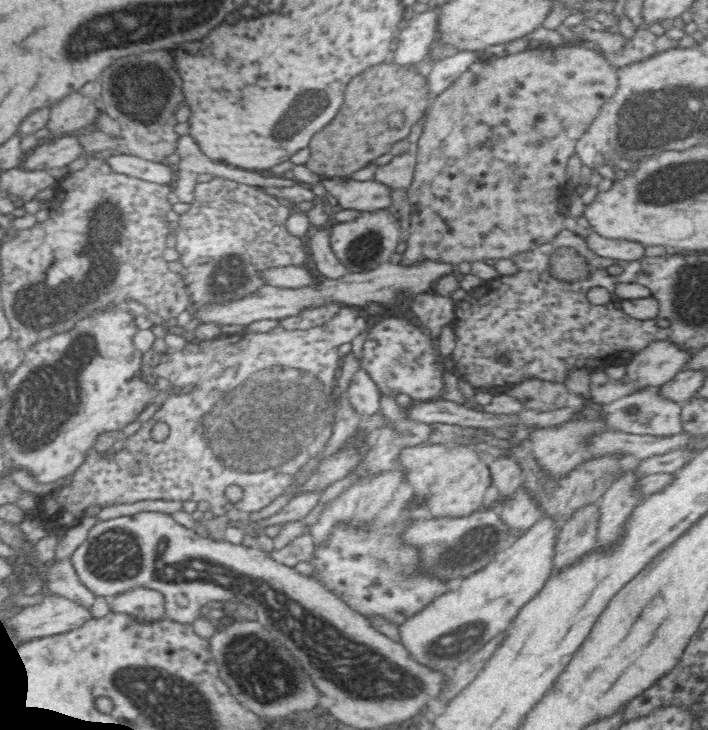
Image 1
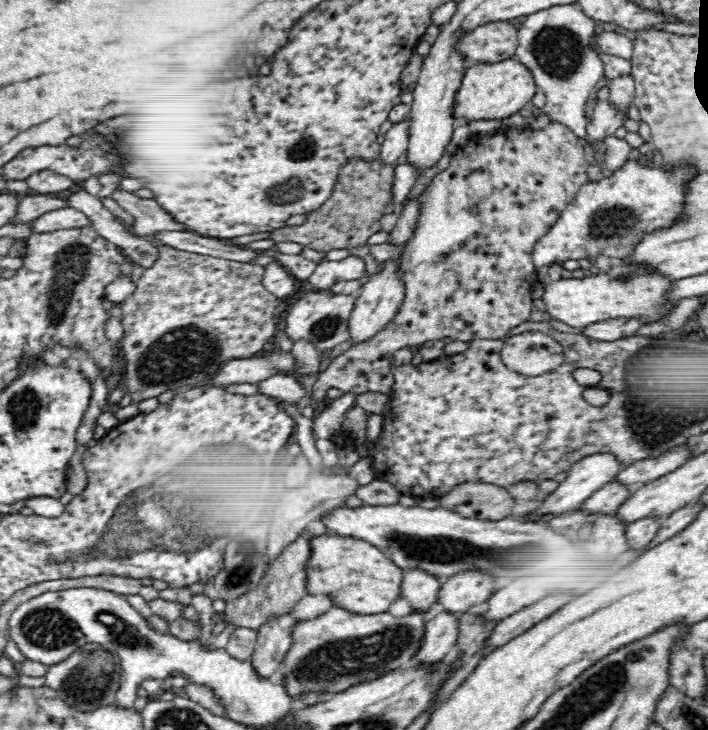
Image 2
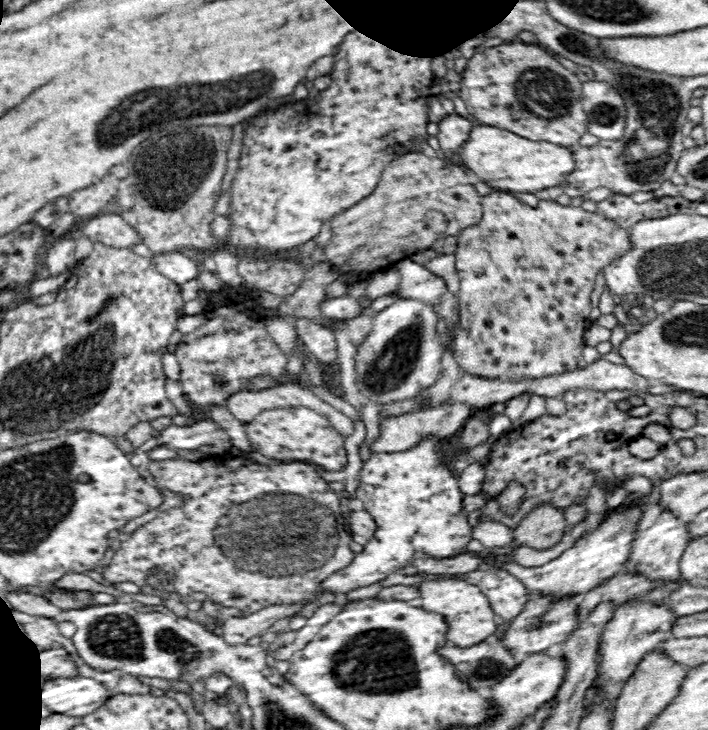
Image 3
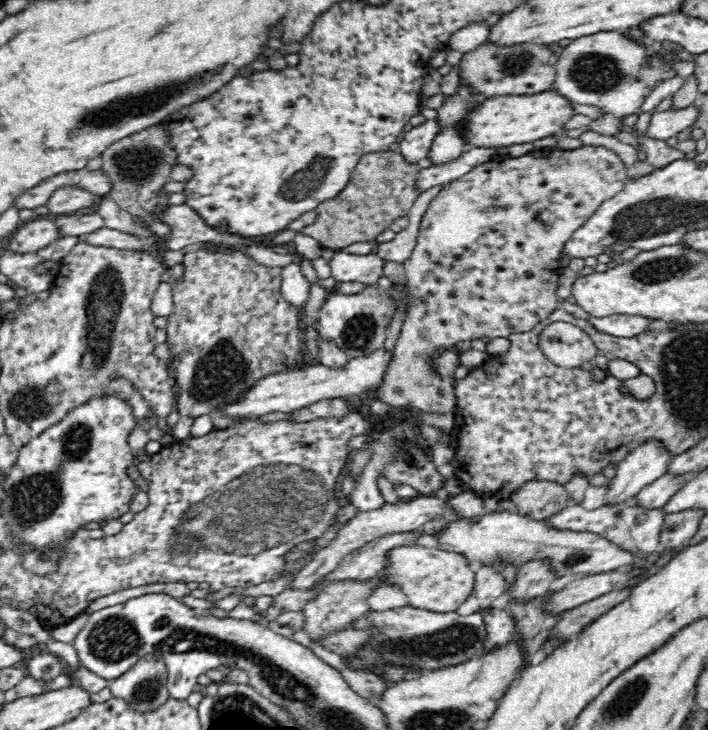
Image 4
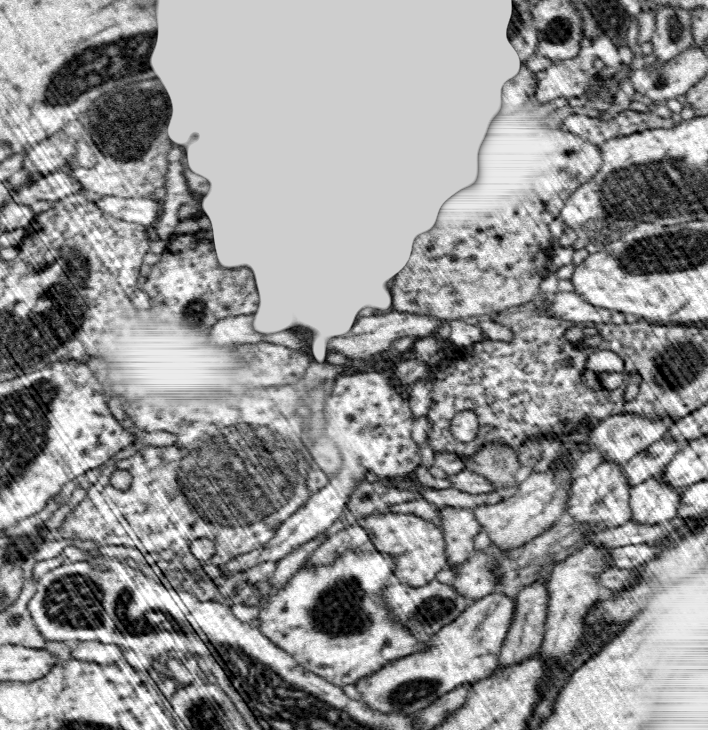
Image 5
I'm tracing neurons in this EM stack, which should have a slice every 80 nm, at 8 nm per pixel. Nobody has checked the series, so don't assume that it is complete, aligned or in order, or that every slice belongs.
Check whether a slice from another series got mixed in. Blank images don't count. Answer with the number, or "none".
none

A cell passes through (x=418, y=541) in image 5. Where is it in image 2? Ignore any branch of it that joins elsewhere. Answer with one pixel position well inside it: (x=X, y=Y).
(x=360, y=578)

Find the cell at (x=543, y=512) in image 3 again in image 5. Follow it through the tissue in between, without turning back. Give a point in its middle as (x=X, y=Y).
(x=498, y=464)

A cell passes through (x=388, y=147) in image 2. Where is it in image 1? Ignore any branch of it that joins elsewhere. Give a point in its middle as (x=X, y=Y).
(x=413, y=46)

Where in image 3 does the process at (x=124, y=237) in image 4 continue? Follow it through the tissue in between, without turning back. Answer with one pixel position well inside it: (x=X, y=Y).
(x=176, y=266)

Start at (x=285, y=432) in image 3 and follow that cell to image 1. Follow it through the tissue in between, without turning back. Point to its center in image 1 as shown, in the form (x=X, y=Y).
(x=309, y=319)

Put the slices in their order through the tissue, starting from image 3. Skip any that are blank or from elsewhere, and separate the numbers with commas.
3, 5, 1, 4, 2

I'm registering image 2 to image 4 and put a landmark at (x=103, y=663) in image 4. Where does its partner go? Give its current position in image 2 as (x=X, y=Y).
(x=38, y=645)

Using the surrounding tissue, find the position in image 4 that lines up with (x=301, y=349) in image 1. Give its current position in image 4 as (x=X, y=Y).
(x=298, y=442)

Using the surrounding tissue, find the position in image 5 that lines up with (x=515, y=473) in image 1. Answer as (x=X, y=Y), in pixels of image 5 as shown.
(x=463, y=556)

